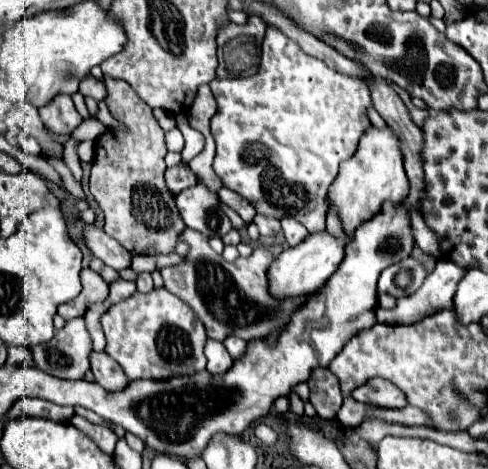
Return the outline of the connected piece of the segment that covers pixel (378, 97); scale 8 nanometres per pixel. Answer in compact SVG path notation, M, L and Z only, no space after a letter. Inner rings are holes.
M371 78L367 84L369 84L369 90L371 90L371 98L373 98L375 110L383 116L383 120L385 120L385 122L395 130L395 134L399 136L405 172L407 172L407 178L409 178L409 184L411 184L411 192L409 192L405 204L407 204L407 208L417 208L417 206L419 206L419 198L421 198L421 190L423 190L423 168L421 168L421 158L419 158L419 152L421 152L421 146L423 146L421 128L413 122L413 118L411 118L407 106L405 106L403 100L397 96L397 92L387 84L387 80L383 80L383 78Z

